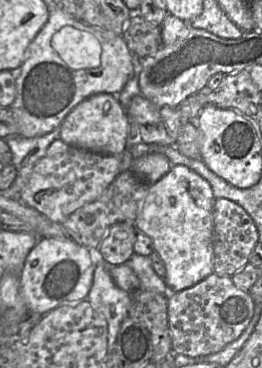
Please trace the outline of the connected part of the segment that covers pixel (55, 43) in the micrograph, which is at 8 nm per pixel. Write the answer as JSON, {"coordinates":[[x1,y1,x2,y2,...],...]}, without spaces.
{"coordinates":[[64,26,52,38,52,46,72,69,96,68,101,63,101,45,91,33]]}

